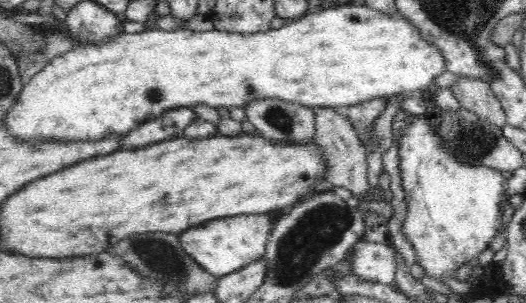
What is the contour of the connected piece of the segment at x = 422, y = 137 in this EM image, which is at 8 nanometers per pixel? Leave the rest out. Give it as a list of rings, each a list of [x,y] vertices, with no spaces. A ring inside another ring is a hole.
[[[422,114],[413,115],[410,125],[403,130],[398,143],[398,153],[404,201],[407,205],[402,233],[412,244],[415,261],[424,268],[427,277],[452,279],[456,269],[478,257],[482,251],[490,247],[492,239],[496,237],[502,223],[502,207],[504,195],[508,192],[508,180],[496,169],[486,168],[486,165],[467,165],[454,154],[450,154],[446,142]]]

